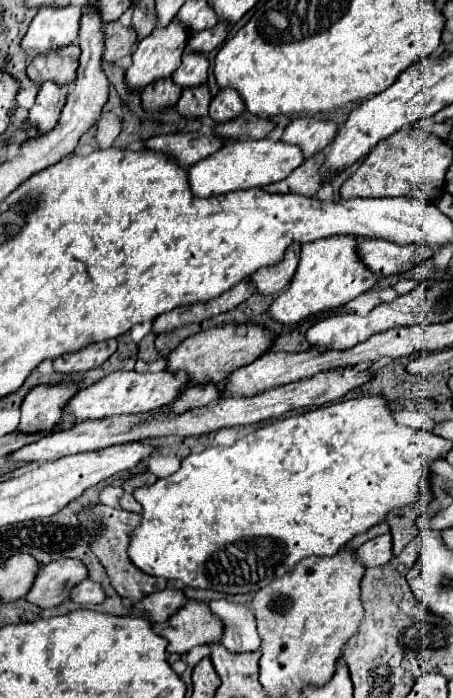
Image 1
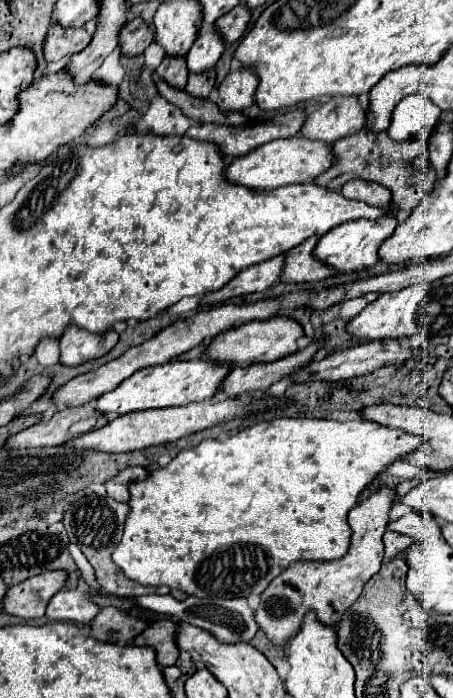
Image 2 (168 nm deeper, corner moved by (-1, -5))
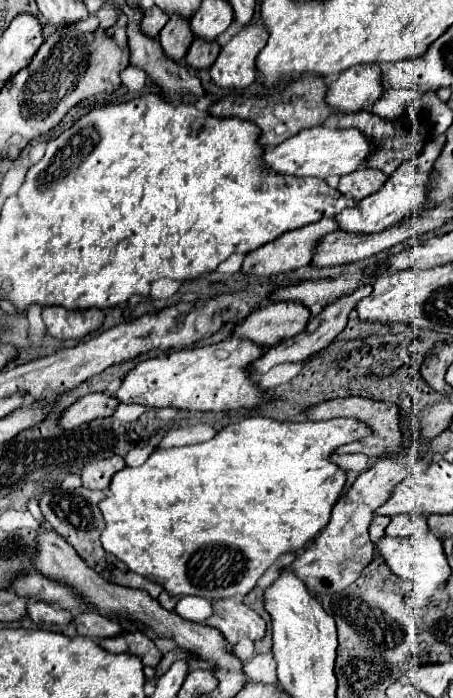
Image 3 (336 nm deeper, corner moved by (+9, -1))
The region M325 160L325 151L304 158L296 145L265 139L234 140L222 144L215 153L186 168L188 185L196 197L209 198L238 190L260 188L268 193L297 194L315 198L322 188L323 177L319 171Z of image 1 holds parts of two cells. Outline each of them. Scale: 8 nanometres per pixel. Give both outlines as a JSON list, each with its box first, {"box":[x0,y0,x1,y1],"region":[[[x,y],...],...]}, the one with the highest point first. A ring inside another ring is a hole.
[{"box":[186,139,304,198],"region":[[[265,139],[234,140],[222,144],[215,153],[186,168],[188,185],[196,197],[209,198],[238,190],[260,188],[282,181],[299,165],[303,164],[304,155],[296,145]]]},{"box":[260,151,325,198],"region":[[[325,151],[317,153],[313,157],[304,158],[303,164],[299,165],[282,181],[261,186],[260,189],[268,193],[297,194],[302,197],[315,198],[317,191],[322,188],[323,177],[319,171],[325,160]]]}]

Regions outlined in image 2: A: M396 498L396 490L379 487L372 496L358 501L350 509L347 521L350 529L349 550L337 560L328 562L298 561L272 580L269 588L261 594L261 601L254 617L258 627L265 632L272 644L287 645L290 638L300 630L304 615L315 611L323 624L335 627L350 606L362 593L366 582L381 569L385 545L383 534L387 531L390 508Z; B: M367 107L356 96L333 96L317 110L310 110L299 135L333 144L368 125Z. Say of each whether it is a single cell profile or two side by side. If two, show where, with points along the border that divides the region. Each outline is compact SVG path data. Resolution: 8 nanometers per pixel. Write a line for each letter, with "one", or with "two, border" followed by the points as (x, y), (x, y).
A: one
B: one

